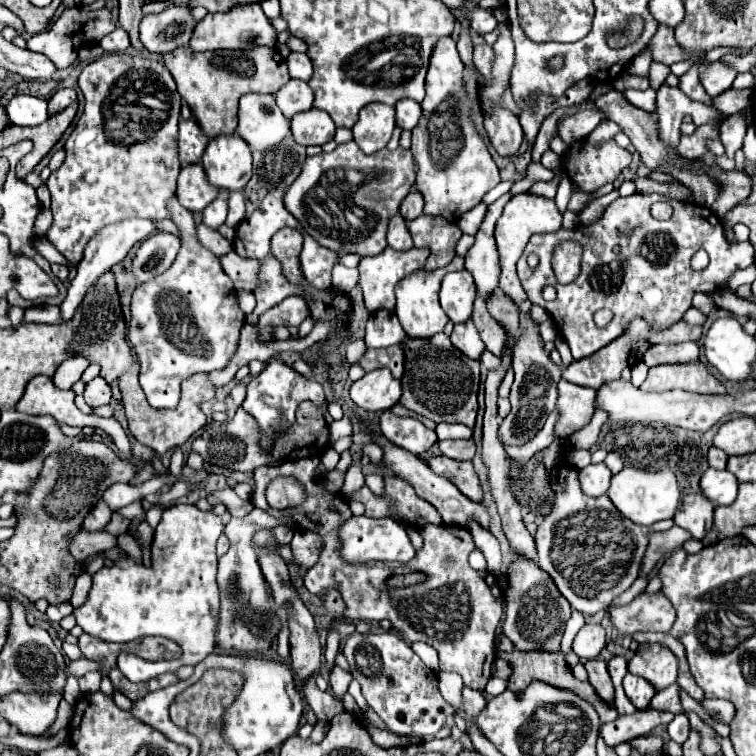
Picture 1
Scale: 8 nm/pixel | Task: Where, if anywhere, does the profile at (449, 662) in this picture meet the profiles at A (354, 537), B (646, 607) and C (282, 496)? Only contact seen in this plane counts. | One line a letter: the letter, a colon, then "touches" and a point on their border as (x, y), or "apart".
A: touches (369, 561)
B: apart
C: touches (289, 507)

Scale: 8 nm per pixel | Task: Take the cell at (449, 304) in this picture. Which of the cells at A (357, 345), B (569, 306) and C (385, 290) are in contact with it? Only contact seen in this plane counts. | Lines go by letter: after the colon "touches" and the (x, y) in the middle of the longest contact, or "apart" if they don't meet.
A: apart
B: apart
C: apart

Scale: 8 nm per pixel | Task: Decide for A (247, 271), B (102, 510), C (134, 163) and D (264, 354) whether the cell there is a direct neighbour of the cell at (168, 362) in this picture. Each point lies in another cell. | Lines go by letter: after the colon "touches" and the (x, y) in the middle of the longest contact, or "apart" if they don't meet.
A: touches (226, 274)
B: apart
C: touches (167, 207)
D: touches (236, 350)

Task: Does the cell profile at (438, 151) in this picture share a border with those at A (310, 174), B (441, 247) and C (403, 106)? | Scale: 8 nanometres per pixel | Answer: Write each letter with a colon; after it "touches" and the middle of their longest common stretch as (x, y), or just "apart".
A: touches (413, 168)
B: touches (441, 216)
C: touches (420, 118)

